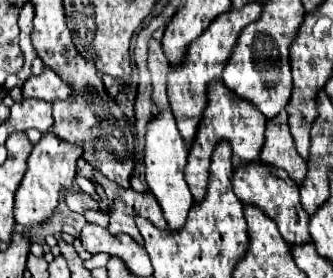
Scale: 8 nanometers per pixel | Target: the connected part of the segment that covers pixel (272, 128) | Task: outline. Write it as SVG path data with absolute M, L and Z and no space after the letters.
M285 114L279 116L279 120L267 122L267 134L265 134L267 138L261 152L261 162L285 170L289 178L301 186L307 176L307 164L305 160L301 160L301 156L295 150L295 142L289 132L289 126L281 122L285 122Z

